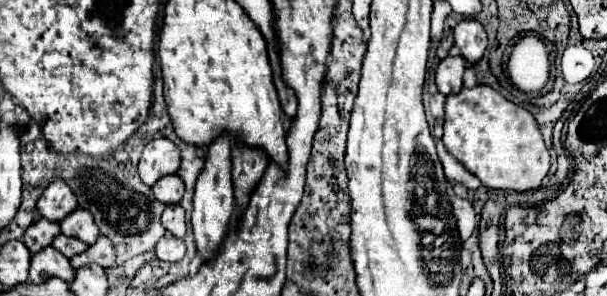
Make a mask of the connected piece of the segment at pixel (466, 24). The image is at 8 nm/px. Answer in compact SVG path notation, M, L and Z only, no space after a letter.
M465 18L455 26L455 46L459 46L461 56L475 64L481 60L485 48L487 48L487 32L483 24L475 18Z

